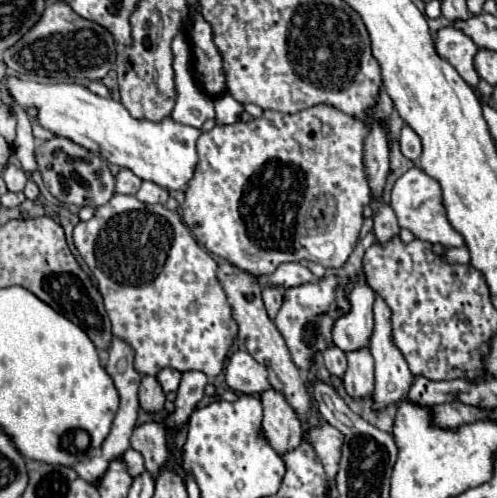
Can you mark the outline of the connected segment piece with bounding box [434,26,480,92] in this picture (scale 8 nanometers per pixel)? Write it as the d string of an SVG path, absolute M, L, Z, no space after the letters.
M448 26L438 30L434 42L438 42L438 54L442 54L458 70L458 74L462 74L462 78L474 88L474 92L478 92L476 84L480 78L474 68L474 56L480 48L474 44L474 40L468 38L462 30Z

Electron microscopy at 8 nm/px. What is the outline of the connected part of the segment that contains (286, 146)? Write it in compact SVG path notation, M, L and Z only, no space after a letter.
M328 104L296 114L264 110L260 118L248 122L216 124L196 140L198 164L184 190L182 218L204 248L250 274L270 274L280 264L298 260L338 268L354 250L364 224L364 208L372 202L364 168L366 136L368 128L362 120Z

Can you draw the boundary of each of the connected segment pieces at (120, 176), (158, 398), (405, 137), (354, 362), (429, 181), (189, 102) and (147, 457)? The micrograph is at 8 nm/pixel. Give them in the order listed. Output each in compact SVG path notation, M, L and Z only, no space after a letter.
M122 168L114 178L118 194L136 194L140 188L140 178L136 174L130 174L130 170L126 168Z
M142 376L140 384L140 408L144 412L160 412L166 402L164 390L158 386L158 380L154 376Z
M406 124L404 128L402 128L402 136L400 136L400 148L402 148L402 154L406 156L406 158L410 158L410 160L418 160L420 158L420 152L422 152L422 144L420 144L420 138L418 138L418 134Z
M368 348L348 354L348 370L342 378L346 394L352 398L368 398L374 390L374 360Z
M412 168L396 180L396 184L392 188L392 210L398 216L400 228L408 228L420 240L426 240L426 242L432 242L432 244L442 244L444 248L466 246L462 234L456 232L452 228L452 224L448 222L446 208L444 208L444 202L442 202L440 184L434 178L430 178L428 174L422 174L420 168Z
M178 34L172 42L174 50L174 72L176 72L176 108L172 118L186 126L202 128L202 124L214 118L214 100L206 96L192 78L192 62L190 48L182 34Z
M148 422L134 428L134 434L130 438L132 448L138 450L144 456L144 466L152 474L152 478L158 478L160 470L168 462L168 448L166 448L166 428L156 422Z

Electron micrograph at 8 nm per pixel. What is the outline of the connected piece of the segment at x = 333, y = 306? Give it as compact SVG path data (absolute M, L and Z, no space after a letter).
M324 276L320 280L312 280L302 286L284 290L284 302L282 302L282 308L280 308L274 324L280 330L282 338L286 340L292 360L300 370L308 370L312 366L314 354L318 354L334 344L332 342L334 322L340 316L346 316L350 312L350 300L346 294L348 282L350 282L350 278Z

